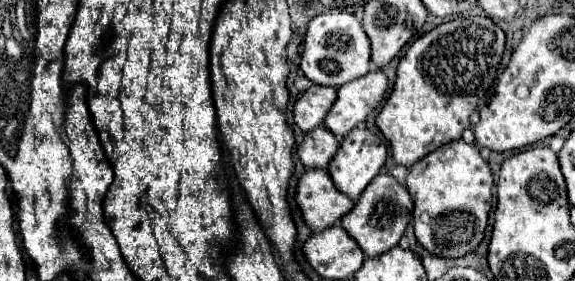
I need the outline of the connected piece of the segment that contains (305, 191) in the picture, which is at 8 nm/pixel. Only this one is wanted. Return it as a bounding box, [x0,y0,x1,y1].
[296,169,354,233]

